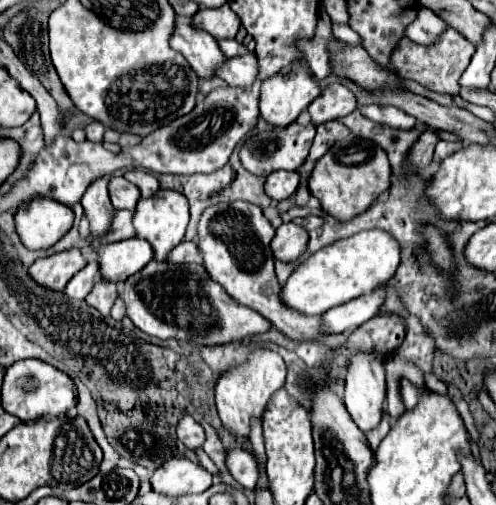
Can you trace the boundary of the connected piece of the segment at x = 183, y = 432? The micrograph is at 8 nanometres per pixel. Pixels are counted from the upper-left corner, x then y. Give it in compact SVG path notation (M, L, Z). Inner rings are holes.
M184 415L180 421L178 421L178 427L176 427L176 433L178 433L178 439L188 447L188 449L196 449L204 443L204 429L202 425L192 419L190 415Z

